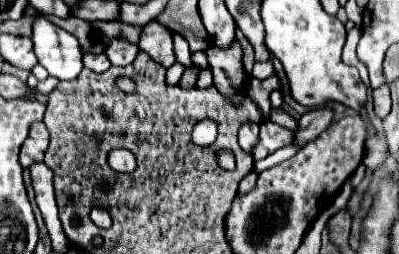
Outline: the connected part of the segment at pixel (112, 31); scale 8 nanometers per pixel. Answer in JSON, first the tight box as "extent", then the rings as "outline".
{"extent":[55,16,143,54],"outline":[[[71,16],[67,20],[55,18],[55,26],[71,32],[79,40],[83,52],[91,52],[91,54],[103,54],[113,38],[123,38],[131,44],[137,44],[141,30],[143,30],[143,26],[123,24],[121,20],[87,22],[87,20],[81,20],[77,16]]]}

